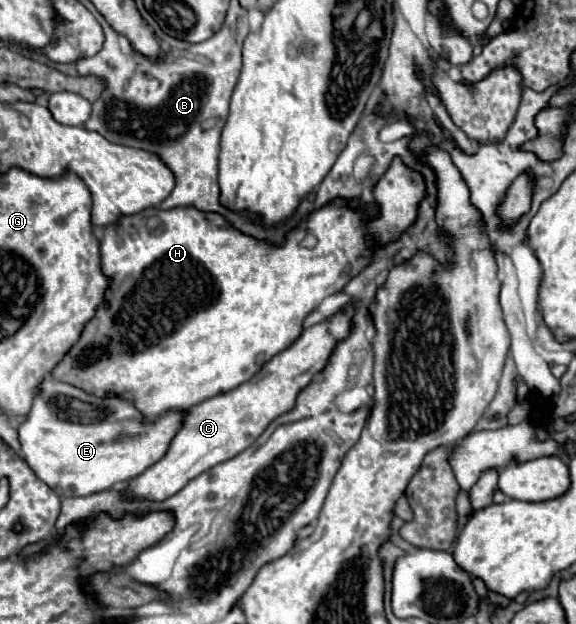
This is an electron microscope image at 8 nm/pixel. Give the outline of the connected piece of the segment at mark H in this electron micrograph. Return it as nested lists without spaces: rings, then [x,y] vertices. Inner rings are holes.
[[[393,161],[393,165],[387,169],[387,173],[381,177],[381,181],[375,185],[373,197],[379,203],[379,219],[365,221],[363,213],[345,213],[345,209],[341,209],[341,205],[325,205],[325,209],[311,213],[297,229],[293,229],[287,235],[287,243],[283,247],[271,247],[263,241],[251,239],[251,237],[243,235],[241,231],[233,229],[221,215],[201,213],[193,207],[177,207],[177,209],[169,209],[169,211],[161,211],[161,209],[151,207],[151,209],[145,209],[133,217],[121,217],[121,221],[117,225],[105,227],[103,241],[101,241],[101,271],[111,281],[111,285],[105,291],[105,301],[99,305],[95,317],[85,323],[79,341],[55,365],[55,369],[51,371],[51,377],[57,381],[63,381],[63,383],[69,383],[73,387],[79,387],[79,389],[83,389],[95,397],[117,395],[117,397],[129,401],[145,417],[147,423],[157,421],[163,413],[187,411],[189,407],[193,407],[193,405],[197,405],[209,397],[215,397],[215,395],[227,393],[229,389],[235,389],[237,385],[241,385],[241,381],[249,381],[249,377],[253,377],[253,373],[257,373],[257,369],[261,369],[261,365],[265,365],[265,361],[269,361],[269,357],[273,357],[273,353],[281,353],[281,349],[285,349],[285,345],[291,345],[297,339],[297,333],[303,331],[301,329],[303,319],[325,297],[339,293],[345,287],[345,281],[349,281],[349,277],[353,277],[353,273],[357,273],[357,269],[361,269],[361,265],[371,263],[371,251],[367,249],[367,243],[363,239],[365,233],[373,233],[381,243],[389,243],[389,241],[397,239],[399,233],[403,233],[411,223],[415,223],[417,205],[425,197],[425,183],[423,183],[423,177],[419,173],[405,169],[405,165],[401,165],[401,161]],[[305,235],[313,235],[317,239],[317,245],[315,247],[303,247],[301,241]]]

